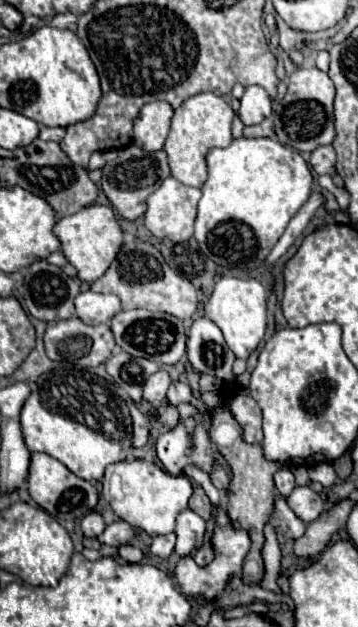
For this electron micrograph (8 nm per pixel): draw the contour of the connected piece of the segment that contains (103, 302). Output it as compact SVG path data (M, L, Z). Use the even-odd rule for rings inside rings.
M87 290L75 298L75 308L77 308L77 316L85 324L95 326L101 322L109 322L117 312L121 312L121 300L117 300L117 296L113 294L99 294Z

